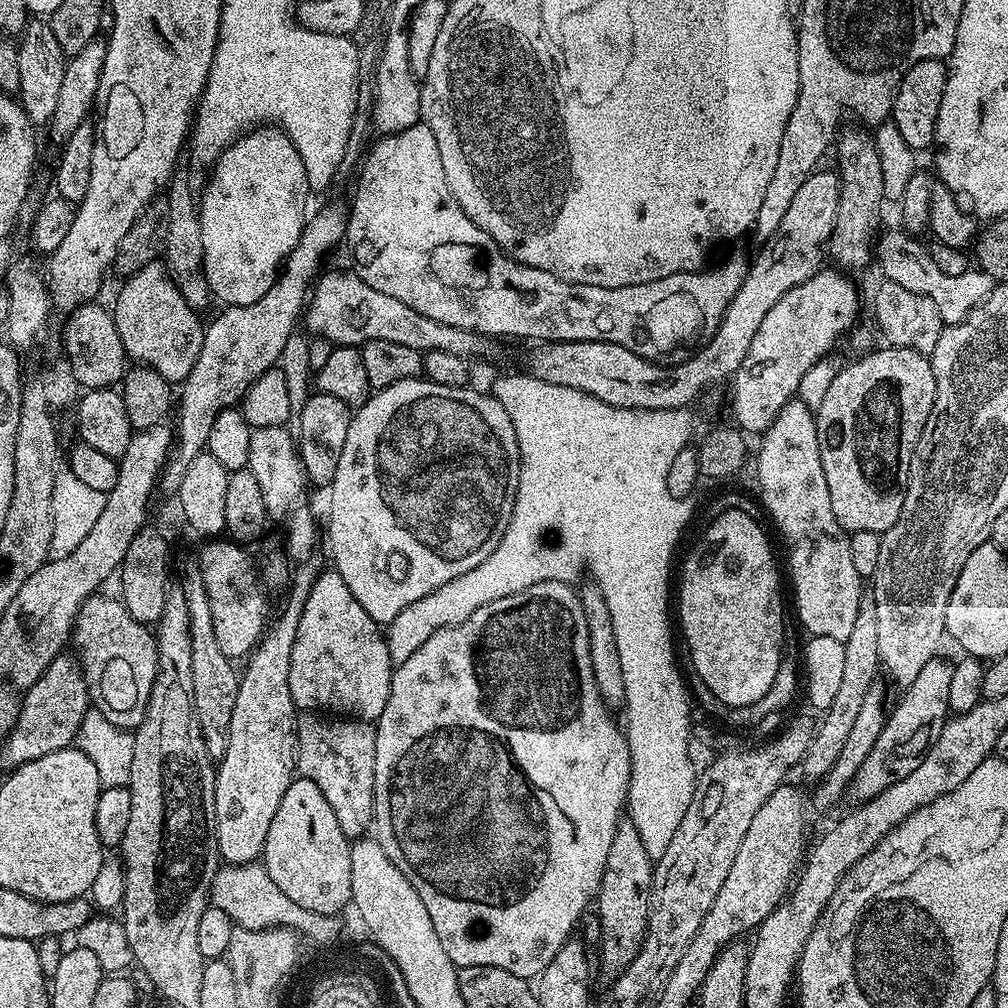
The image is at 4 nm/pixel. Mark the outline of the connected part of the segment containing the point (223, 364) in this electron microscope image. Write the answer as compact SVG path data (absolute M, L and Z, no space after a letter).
M328 204L316 213L307 217L302 234L290 250L284 261L280 275L250 306L228 306L213 318L204 329L202 350L198 354L193 370L182 382L182 396L178 398L178 426L176 425L176 443L174 455L165 465L161 477L161 489L175 493L179 491L189 463L202 451L205 451L210 438L210 426L214 426L214 418L223 408L239 405L248 388L271 368L277 367L282 346L286 346L286 338L297 327L296 319L301 319L310 300L310 289L314 281L321 275L320 259L335 246L339 240L345 239L348 231L348 213L345 205Z

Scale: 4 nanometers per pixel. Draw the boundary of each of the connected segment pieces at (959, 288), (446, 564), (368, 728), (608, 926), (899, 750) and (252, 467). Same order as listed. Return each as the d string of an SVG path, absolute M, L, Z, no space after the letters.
M903 230L886 232L874 244L874 256L878 264L880 260L883 279L898 282L898 286L906 286L906 290L914 290L914 294L922 294L922 298L930 298L930 302L938 306L938 314L945 326L965 320L970 310L978 307L991 294L994 281L985 272L969 270L962 274L942 274L934 263L931 251L923 248L913 233Z
M427 378L403 380L391 384L388 388L373 391L368 401L355 409L350 430L346 434L346 446L342 446L342 458L338 458L338 474L334 474L334 482L330 489L332 509L328 512L328 544L332 547L334 571L350 586L350 594L358 598L362 610L374 618L374 622L387 626L406 606L418 602L418 598L426 598L438 586L446 586L450 578L458 578L466 574L466 570L474 570L502 542L502 534L508 532L510 522L510 489L518 486L520 477L520 451L518 438L514 434L514 426L510 422L510 414L502 410L496 397L487 391L475 392L472 386L455 388L454 386L436 385Z
M312 710L296 717L296 772L303 779L314 782L314 786L326 794L326 802L330 802L330 810L334 810L342 834L350 838L363 837L367 833L364 831L367 828L369 831L374 824L375 749L375 723L355 718L333 718Z
M621 819L614 834L614 842L610 842L610 855L606 858L606 870L602 874L600 890L596 893L594 912L600 915L600 928L604 933L600 936L600 964L611 974L619 974L624 967L640 952L644 941L644 931L648 925L648 899L652 893L652 870L654 862L650 854L646 854L646 846L642 846L642 838L638 838L638 830L631 819Z
M937 654L922 666L918 678L910 682L908 688L899 693L900 701L888 714L882 734L878 734L878 742L874 742L874 750L866 754L866 760L854 774L850 792L857 796L857 801L863 802L882 794L894 782L902 782L906 774L914 774L918 766L922 766L922 758L938 742L938 734L942 734L944 723L950 719L948 699L950 698L950 681L954 679L953 661L943 660L943 655Z
M266 426L253 428L250 434L250 454L248 455L249 472L258 478L262 489L262 500L271 519L276 519L285 528L284 536L288 539L286 552L293 561L303 562L313 555L316 544L316 516L308 509L308 476L304 473L304 463L300 457L298 440L288 433L284 426Z

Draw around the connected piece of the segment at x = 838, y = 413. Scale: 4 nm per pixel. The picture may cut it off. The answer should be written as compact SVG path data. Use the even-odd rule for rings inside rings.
M883 347L877 352L868 350L857 355L860 357L853 364L845 363L836 373L834 382L830 382L822 406L814 410L818 454L822 458L822 470L826 470L826 486L830 486L830 506L834 506L834 518L838 518L849 534L862 530L883 534L898 522L908 489L910 458L930 418L936 397L932 361L925 353L909 348Z

